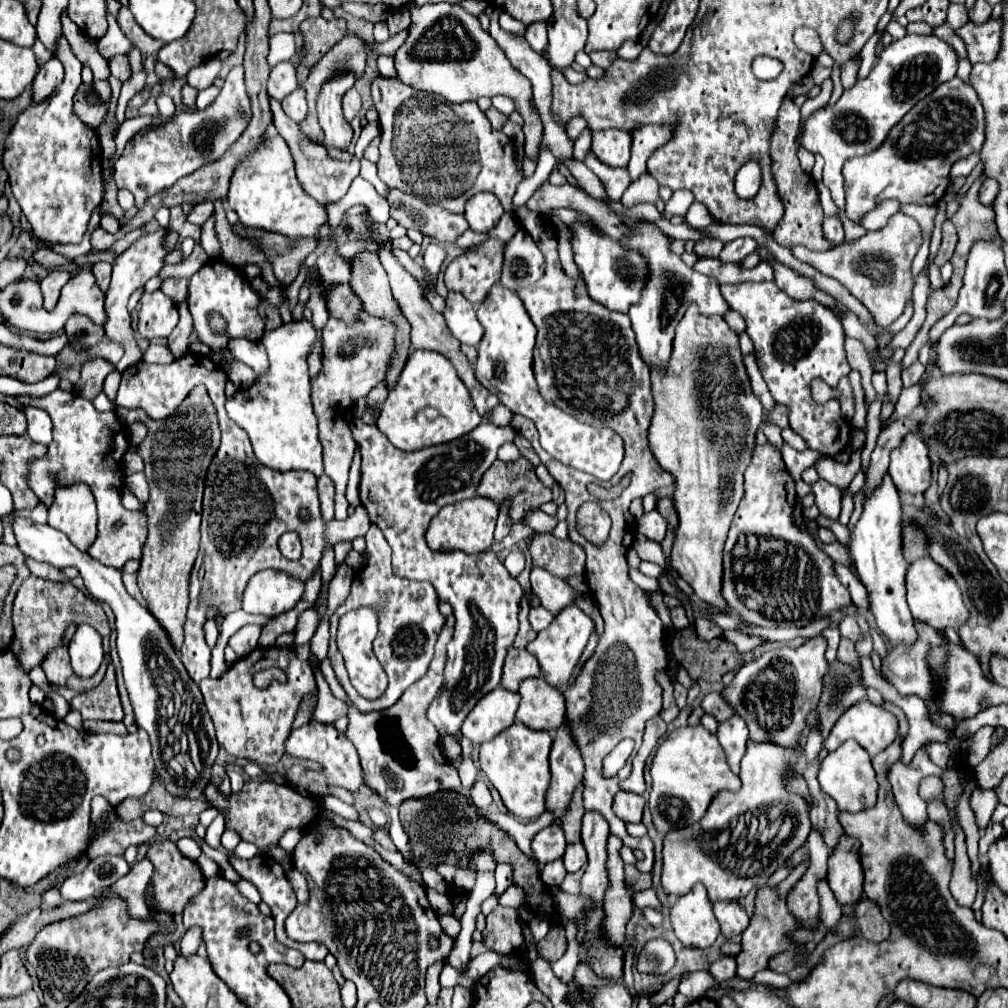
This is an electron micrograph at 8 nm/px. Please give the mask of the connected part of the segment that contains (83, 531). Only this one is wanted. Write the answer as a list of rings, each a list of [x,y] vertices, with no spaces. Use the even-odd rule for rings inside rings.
[[[89,486],[57,488],[55,502],[49,508],[49,524],[65,532],[73,546],[87,552],[97,536],[97,508]]]

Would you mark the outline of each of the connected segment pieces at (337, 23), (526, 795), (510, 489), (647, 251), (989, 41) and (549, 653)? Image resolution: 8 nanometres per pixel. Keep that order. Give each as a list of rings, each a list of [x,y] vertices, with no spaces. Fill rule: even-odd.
[[[307,18],[301,24],[301,36],[303,36],[303,58],[301,64],[313,66],[347,34],[347,22],[343,18]]]
[[[515,720],[513,726],[503,730],[491,742],[481,744],[479,762],[489,782],[501,794],[503,804],[515,818],[533,820],[545,812],[545,794],[549,786],[549,750],[553,743],[547,731],[531,730],[523,722]]]
[[[519,458],[519,460],[515,460],[515,462],[495,460],[493,466],[487,470],[487,474],[483,474],[483,478],[481,478],[481,482],[479,482],[477,494],[495,500],[499,506],[501,506],[501,504],[509,504],[509,518],[511,518],[515,524],[517,524],[517,522],[523,522],[523,518],[525,518],[529,512],[539,510],[541,504],[551,502],[551,490],[541,484],[541,480],[539,480],[537,474],[535,474],[535,466],[533,466],[529,460],[525,460],[525,458]]]
[[[639,220],[631,226],[627,226],[631,232],[623,236],[621,244],[627,246],[629,250],[639,250],[643,254],[643,260],[647,266],[651,266],[651,274],[647,274],[647,282],[643,286],[643,296],[639,302],[635,302],[629,310],[629,318],[633,324],[633,332],[637,334],[637,344],[639,352],[649,366],[665,366],[669,356],[671,356],[671,342],[675,336],[675,326],[683,318],[687,306],[695,302],[699,306],[699,312],[703,316],[725,316],[727,314],[727,304],[719,292],[719,284],[707,276],[701,276],[693,270],[689,270],[681,256],[675,256],[671,250],[673,238],[669,238],[665,232],[661,232],[653,222]],[[683,290],[683,292],[681,292]],[[675,292],[679,292],[679,308],[667,310],[665,304],[669,298],[675,298]]]
[[[989,20],[983,26],[967,22],[957,30],[967,48],[967,57],[972,64],[992,62],[1001,46],[1001,20]]]
[[[573,604],[573,606],[563,608],[555,616],[551,626],[547,626],[547,630],[541,630],[537,634],[537,638],[527,644],[527,650],[537,658],[541,670],[547,674],[547,682],[555,688],[563,688],[565,682],[569,680],[569,676],[573,674],[573,668],[575,668],[579,656],[583,654],[593,632],[595,632],[595,622],[579,606]]]

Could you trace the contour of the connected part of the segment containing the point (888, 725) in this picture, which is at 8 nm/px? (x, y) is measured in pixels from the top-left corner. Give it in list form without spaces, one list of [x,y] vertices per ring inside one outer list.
[[[861,700],[839,718],[829,738],[825,740],[825,748],[835,750],[845,740],[853,738],[869,754],[877,756],[889,744],[895,742],[897,732],[899,732],[899,722],[891,712],[883,710],[881,706],[869,704],[867,700]]]

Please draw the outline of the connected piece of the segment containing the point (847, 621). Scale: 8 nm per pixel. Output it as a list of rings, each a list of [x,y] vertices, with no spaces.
[[[845,616],[845,618],[841,620],[839,632],[841,632],[841,636],[845,636],[845,638],[849,638],[849,640],[853,640],[853,642],[859,642],[859,640],[861,640],[861,628],[859,628],[857,620],[851,618],[851,616]]]

